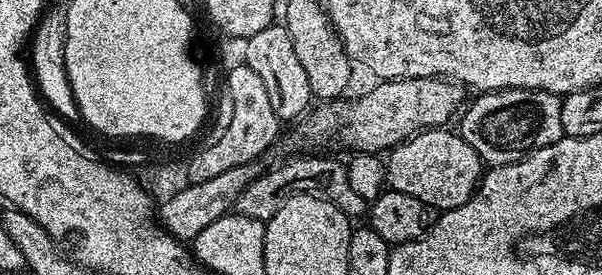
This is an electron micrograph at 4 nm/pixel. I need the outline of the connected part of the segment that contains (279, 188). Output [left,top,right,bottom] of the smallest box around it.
[233,154,368,221]

